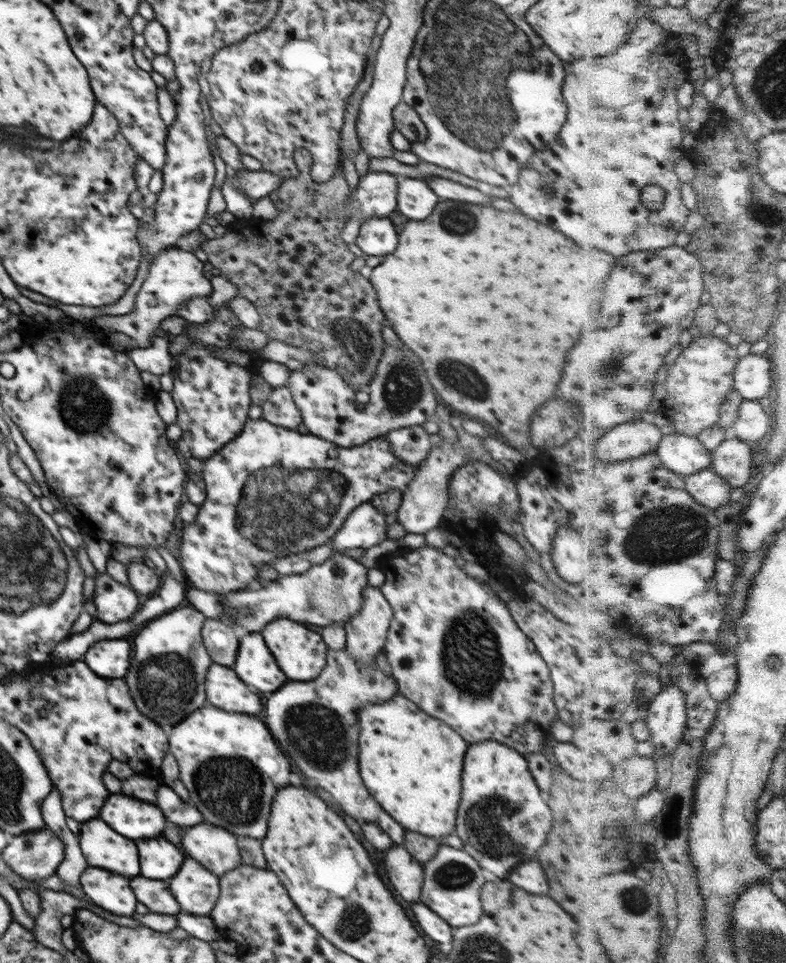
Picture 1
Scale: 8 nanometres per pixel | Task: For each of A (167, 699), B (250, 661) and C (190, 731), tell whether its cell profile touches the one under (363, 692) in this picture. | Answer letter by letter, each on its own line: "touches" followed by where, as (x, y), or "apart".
A: apart
B: touches (277, 689)
C: touches (274, 737)

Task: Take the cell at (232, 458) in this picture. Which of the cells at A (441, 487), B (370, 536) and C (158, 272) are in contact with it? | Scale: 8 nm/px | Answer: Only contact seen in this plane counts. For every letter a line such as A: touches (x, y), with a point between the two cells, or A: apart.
A: touches (411, 479)
B: touches (344, 521)
C: apart

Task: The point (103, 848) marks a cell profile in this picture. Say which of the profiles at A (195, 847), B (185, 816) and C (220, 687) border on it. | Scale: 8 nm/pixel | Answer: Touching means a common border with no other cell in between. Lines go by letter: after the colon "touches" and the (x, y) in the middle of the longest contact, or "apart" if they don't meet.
A: apart
B: apart
C: apart

